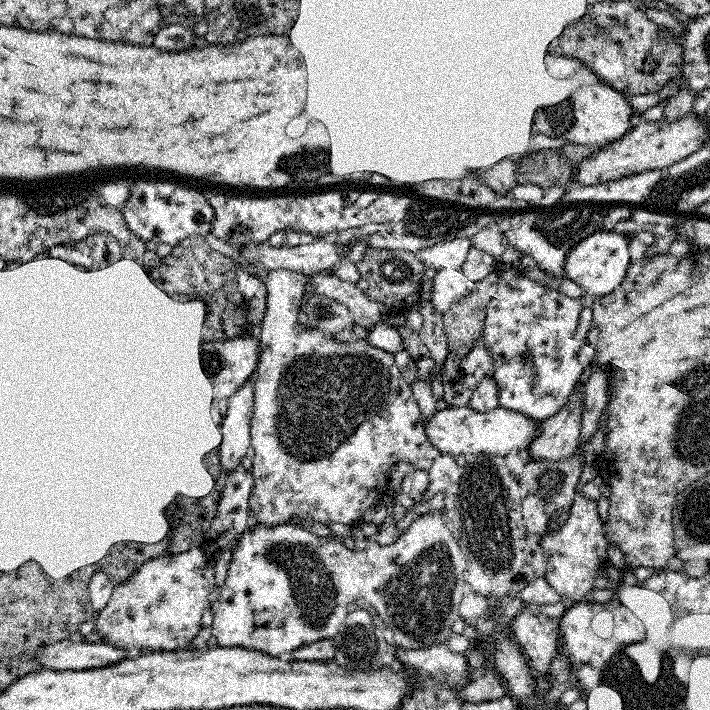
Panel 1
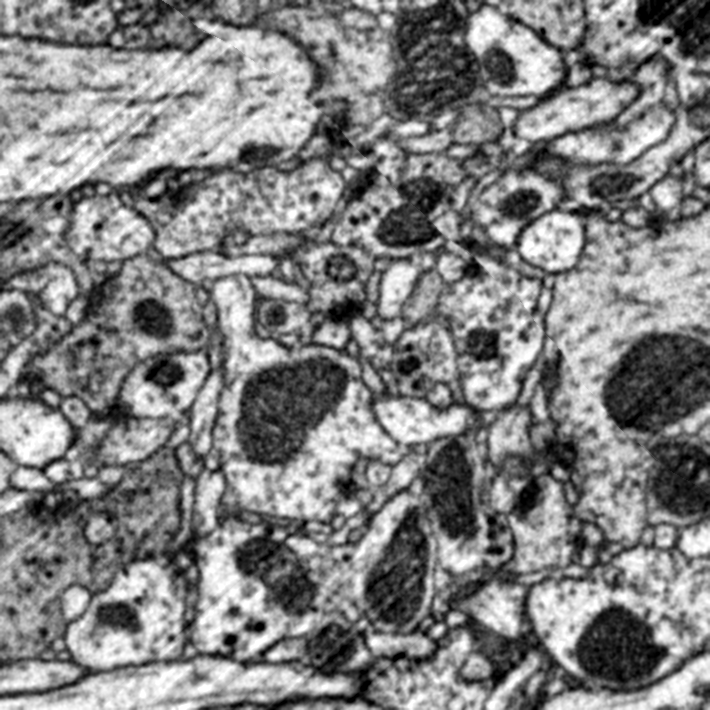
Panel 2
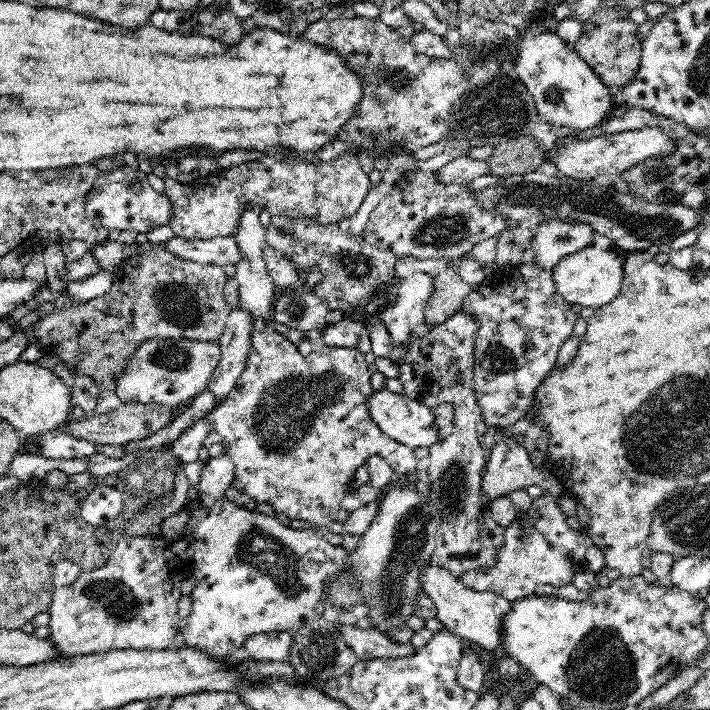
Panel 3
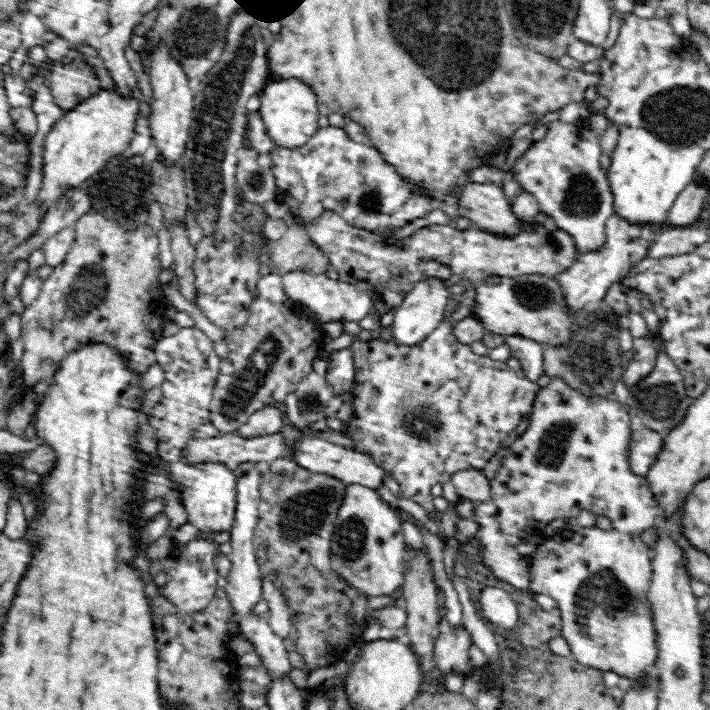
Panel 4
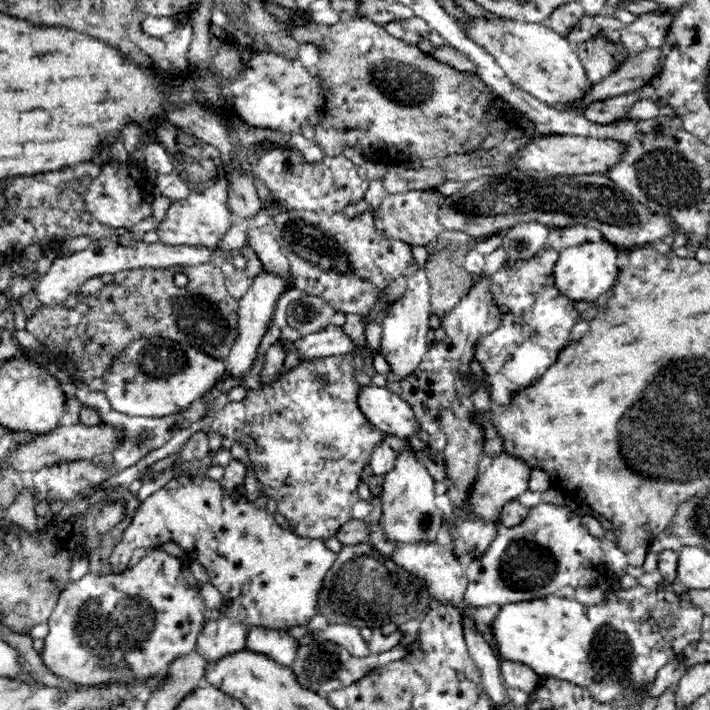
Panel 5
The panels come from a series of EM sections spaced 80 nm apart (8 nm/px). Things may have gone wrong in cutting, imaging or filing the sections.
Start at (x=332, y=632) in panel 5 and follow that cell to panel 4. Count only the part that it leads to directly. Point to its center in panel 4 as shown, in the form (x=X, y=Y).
(x=647, y=348)

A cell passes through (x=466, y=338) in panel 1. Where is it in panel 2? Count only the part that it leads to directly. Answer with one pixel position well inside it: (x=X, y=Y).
(x=422, y=306)

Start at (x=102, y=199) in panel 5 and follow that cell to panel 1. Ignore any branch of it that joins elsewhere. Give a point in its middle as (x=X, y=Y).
(x=160, y=208)

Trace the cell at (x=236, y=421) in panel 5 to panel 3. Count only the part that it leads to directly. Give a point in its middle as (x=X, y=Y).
(x=298, y=426)

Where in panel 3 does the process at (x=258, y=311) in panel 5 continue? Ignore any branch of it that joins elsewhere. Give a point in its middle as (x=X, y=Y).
(x=235, y=343)

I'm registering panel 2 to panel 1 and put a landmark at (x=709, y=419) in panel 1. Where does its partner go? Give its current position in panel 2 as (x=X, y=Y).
(x=655, y=379)

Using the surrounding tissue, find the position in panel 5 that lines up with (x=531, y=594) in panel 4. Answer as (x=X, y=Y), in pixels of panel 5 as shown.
(x=128, y=546)

